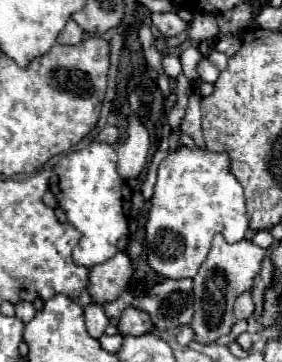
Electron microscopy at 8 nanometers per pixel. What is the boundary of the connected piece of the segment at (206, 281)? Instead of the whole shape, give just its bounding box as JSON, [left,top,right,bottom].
[190,234,264,344]

